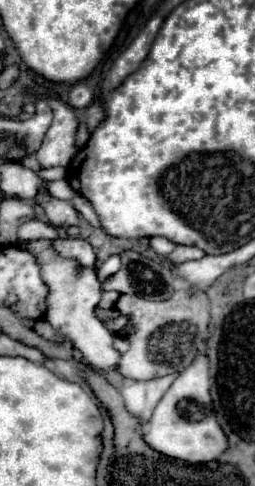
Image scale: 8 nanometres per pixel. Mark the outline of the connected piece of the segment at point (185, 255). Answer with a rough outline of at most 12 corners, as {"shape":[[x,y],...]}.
{"shape":[[176,245],[168,255],[172,263],[202,259],[202,249]]}

